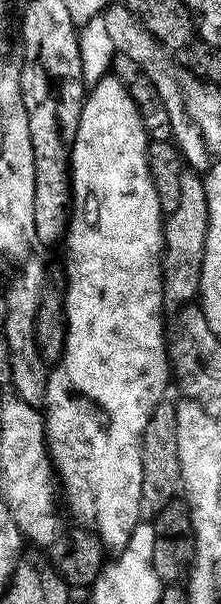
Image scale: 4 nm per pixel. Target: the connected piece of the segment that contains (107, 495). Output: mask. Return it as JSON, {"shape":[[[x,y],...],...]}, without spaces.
{"shape":[[[110,73],[101,79],[100,82],[94,84],[92,89],[85,96],[85,104],[81,110],[79,117],[79,129],[75,133],[75,141],[73,142],[73,150],[71,152],[71,186],[73,189],[73,205],[71,214],[69,216],[69,230],[65,232],[63,240],[63,248],[65,247],[65,283],[63,282],[63,294],[65,296],[65,320],[67,321],[67,337],[65,338],[65,348],[61,354],[61,360],[50,370],[49,380],[45,386],[45,402],[43,404],[43,414],[45,416],[45,440],[49,446],[49,456],[53,462],[53,470],[57,472],[60,490],[63,492],[64,502],[67,504],[67,511],[74,515],[76,522],[80,526],[90,530],[106,548],[114,547],[120,549],[127,545],[127,541],[131,537],[137,524],[142,522],[143,516],[141,514],[141,490],[143,489],[143,433],[147,429],[147,421],[151,421],[151,413],[157,407],[158,403],[166,398],[165,386],[170,386],[171,383],[171,355],[167,350],[167,339],[165,343],[165,319],[161,314],[167,311],[165,305],[165,298],[163,297],[164,279],[161,278],[161,252],[165,245],[165,228],[163,226],[163,212],[161,209],[161,202],[159,201],[159,193],[157,187],[153,184],[153,179],[149,175],[149,134],[145,132],[143,121],[137,112],[135,101],[131,97],[126,80],[116,79],[116,74]]]}

